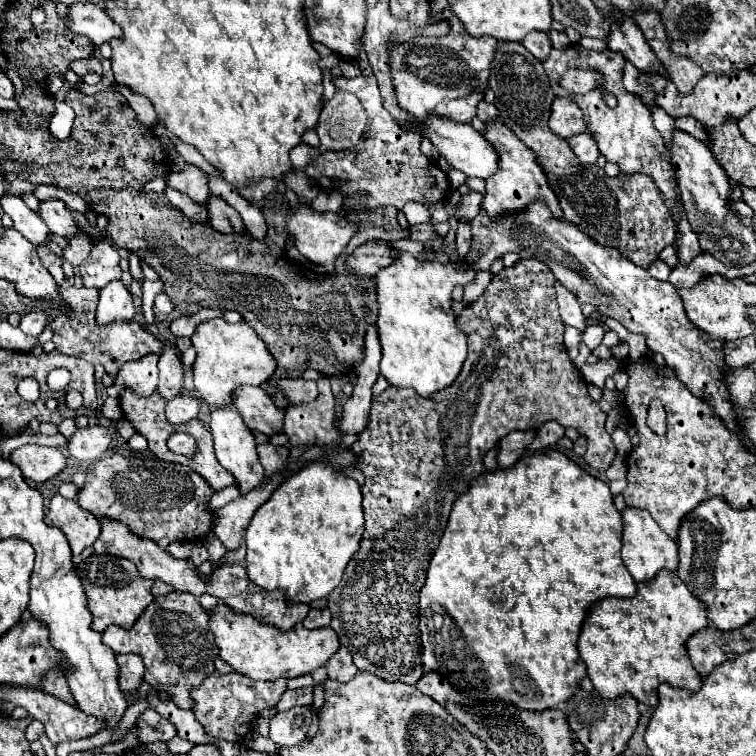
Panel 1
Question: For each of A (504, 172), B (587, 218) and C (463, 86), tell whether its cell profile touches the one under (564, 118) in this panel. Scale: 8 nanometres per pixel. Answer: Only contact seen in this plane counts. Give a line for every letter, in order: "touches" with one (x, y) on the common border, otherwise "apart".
A: apart
B: touches (548, 123)
C: apart

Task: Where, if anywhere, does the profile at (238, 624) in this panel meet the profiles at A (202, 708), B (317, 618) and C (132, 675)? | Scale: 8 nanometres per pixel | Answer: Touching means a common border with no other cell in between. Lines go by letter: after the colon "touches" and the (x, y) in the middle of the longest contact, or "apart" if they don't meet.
A: touches (256, 679)
B: touches (313, 628)
C: apart

